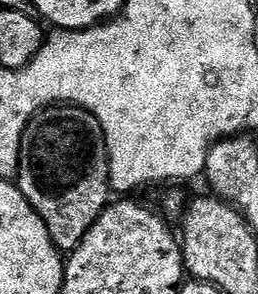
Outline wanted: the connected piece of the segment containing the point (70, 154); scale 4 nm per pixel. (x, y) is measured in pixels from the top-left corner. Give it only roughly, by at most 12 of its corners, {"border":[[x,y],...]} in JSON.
{"border":[[41,109],[16,184],[73,253],[112,200],[96,115]]}

